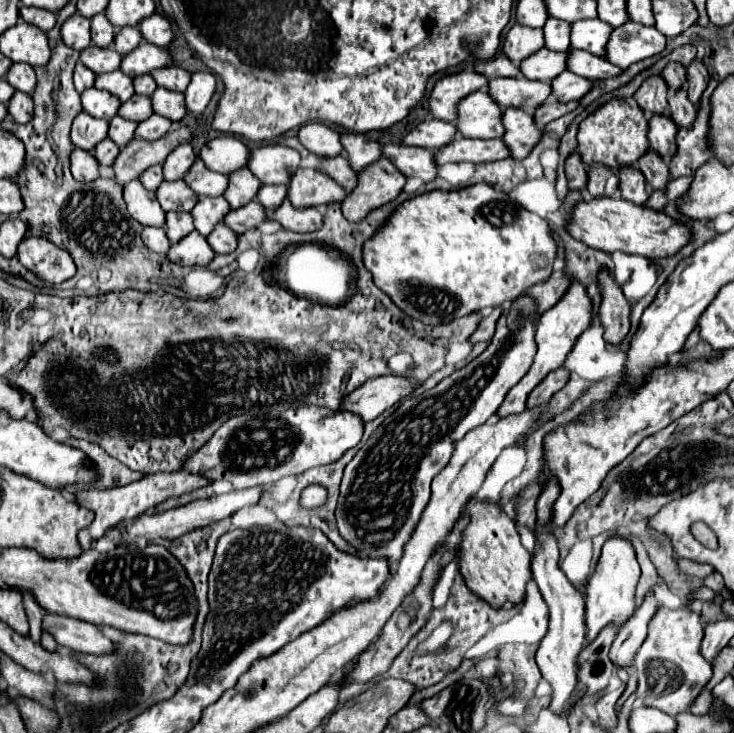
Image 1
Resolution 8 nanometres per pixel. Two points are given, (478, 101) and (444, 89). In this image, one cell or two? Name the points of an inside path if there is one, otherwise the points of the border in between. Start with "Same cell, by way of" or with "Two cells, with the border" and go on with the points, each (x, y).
Two cells, with the border (455, 122), (458, 116), (459, 102), (463, 98), (469, 96), (469, 94), (473, 94), (473, 92), (476, 92), (477, 90), (487, 88)

